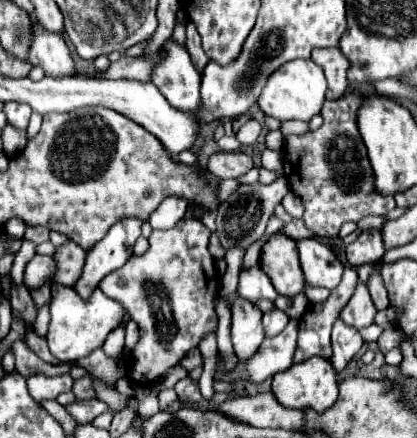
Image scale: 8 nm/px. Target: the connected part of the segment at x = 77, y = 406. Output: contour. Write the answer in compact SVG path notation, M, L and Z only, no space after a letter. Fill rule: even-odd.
M74 400L72 404L66 406L68 414L76 420L76 422L92 422L98 414L106 412L106 404L98 402L98 400Z

